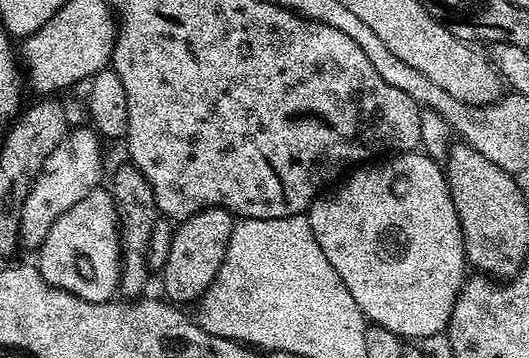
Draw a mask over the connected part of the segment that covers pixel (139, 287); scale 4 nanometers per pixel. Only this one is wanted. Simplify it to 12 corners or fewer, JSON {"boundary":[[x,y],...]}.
{"boundary":[[124,162],[109,191],[119,212],[118,291],[144,295],[153,222],[149,178]]}

